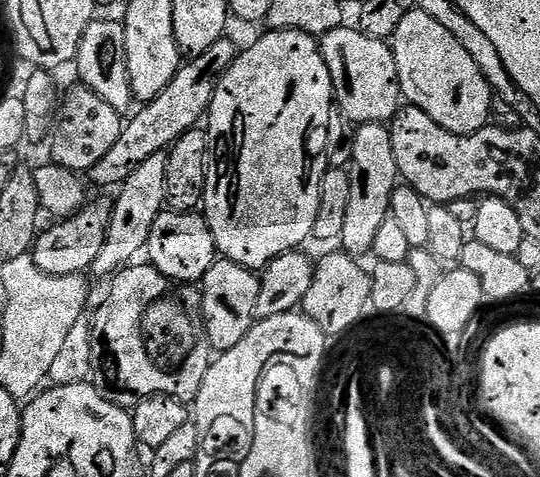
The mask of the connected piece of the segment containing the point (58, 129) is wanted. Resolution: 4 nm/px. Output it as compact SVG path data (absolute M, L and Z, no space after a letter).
M76 86L69 92L69 101L63 104L63 111L56 121L51 132L51 143L53 142L52 163L63 166L67 170L78 174L88 173L103 158L107 158L107 152L115 142L119 142L119 134L123 127L123 117L103 98L96 96L93 91L84 86Z

